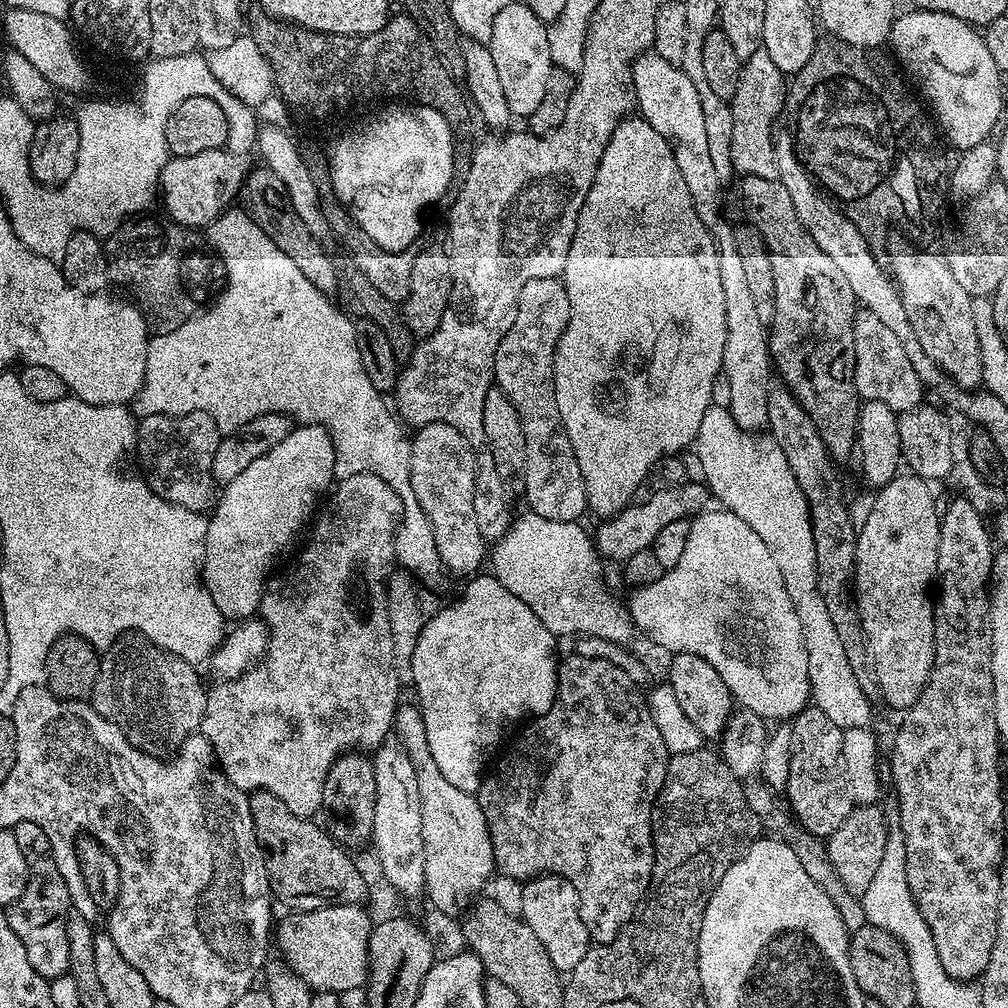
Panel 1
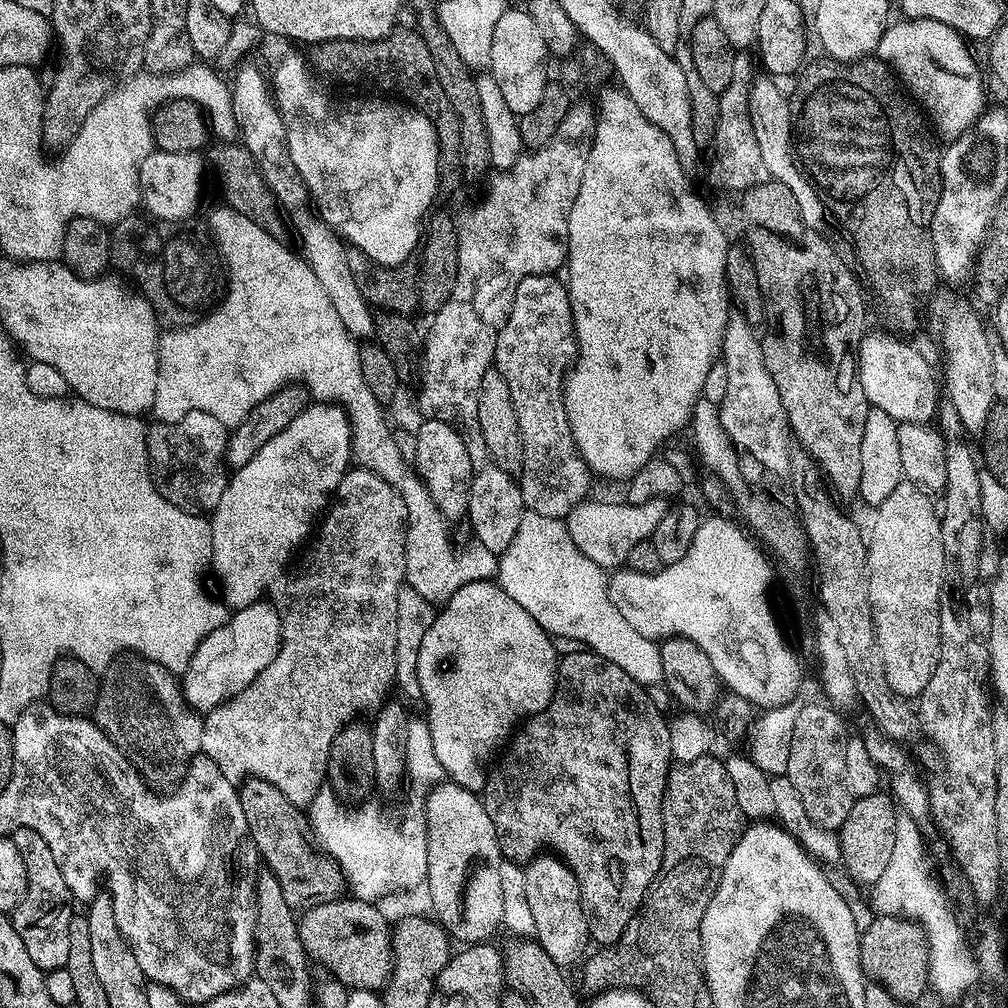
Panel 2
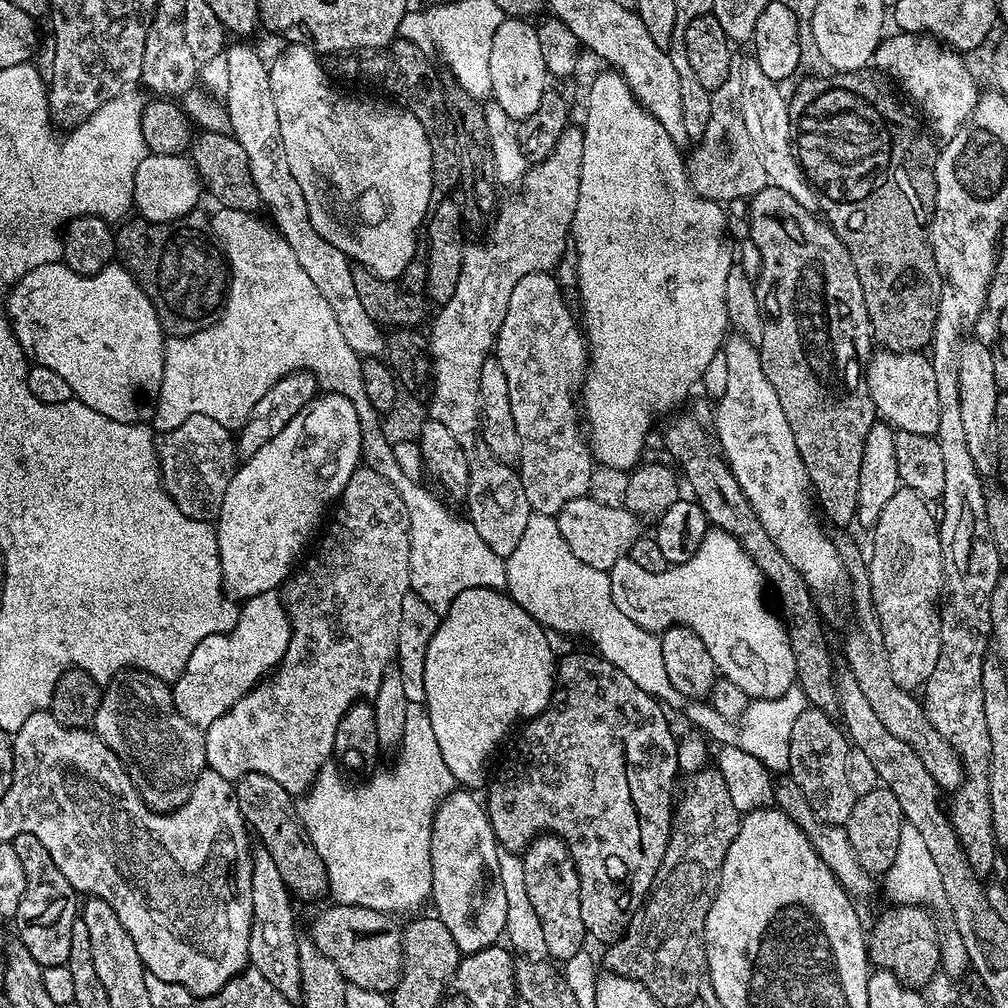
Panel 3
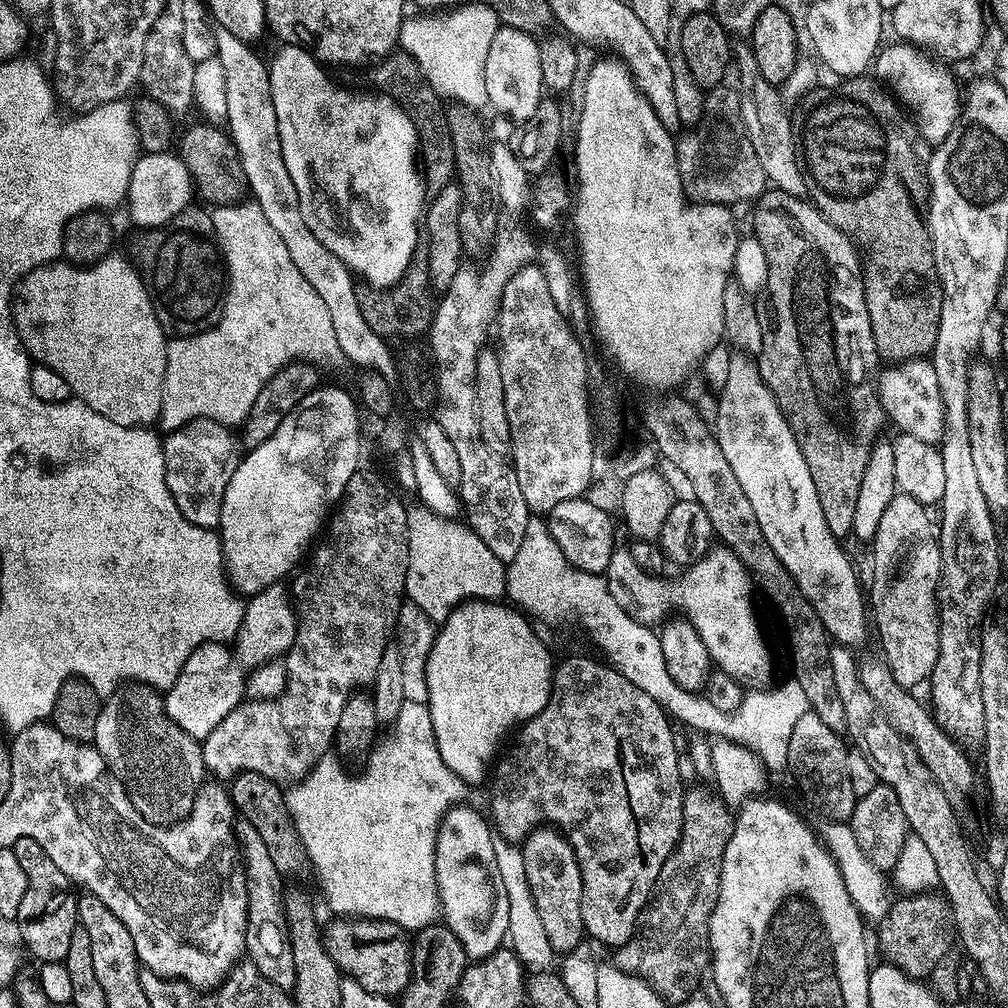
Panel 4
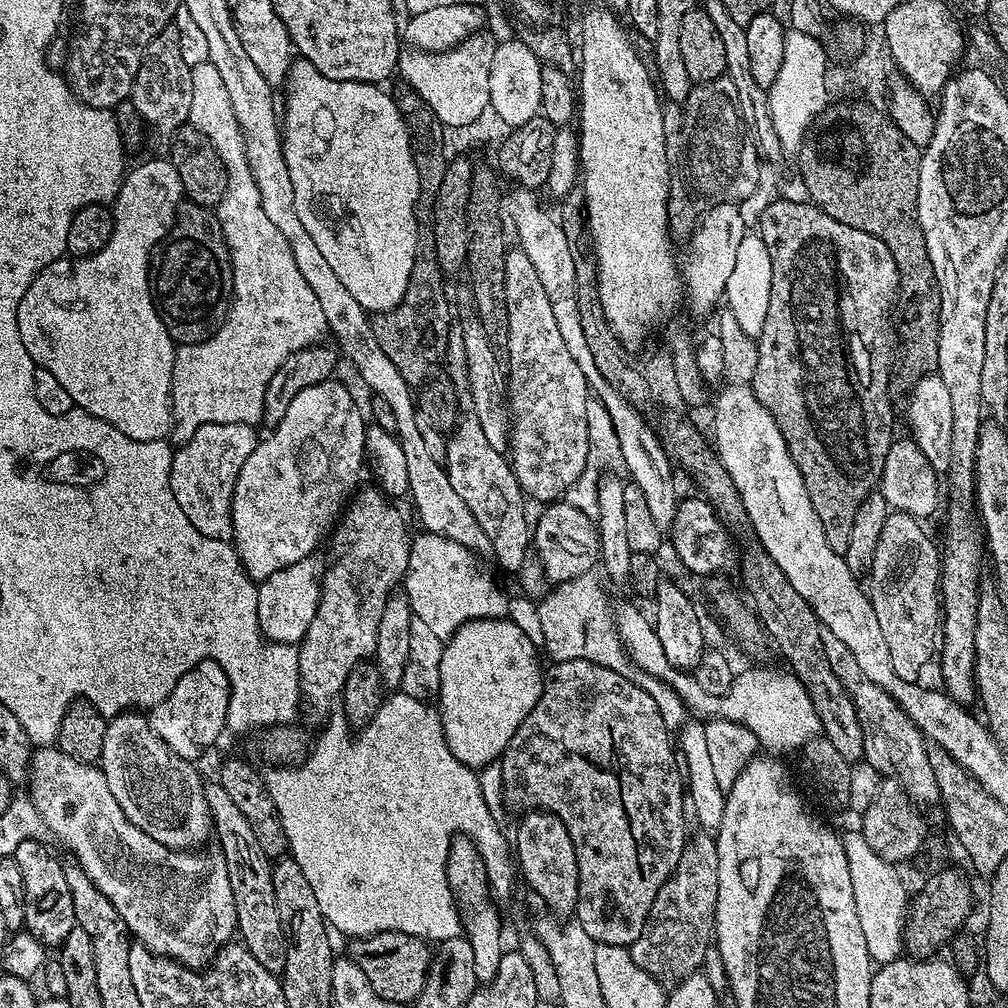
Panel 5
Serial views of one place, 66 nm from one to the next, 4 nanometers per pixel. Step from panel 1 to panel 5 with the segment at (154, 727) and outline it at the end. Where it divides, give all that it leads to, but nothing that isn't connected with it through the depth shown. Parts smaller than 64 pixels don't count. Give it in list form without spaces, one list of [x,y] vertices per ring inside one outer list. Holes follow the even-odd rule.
[[[125,714],[107,721],[98,761],[106,786],[110,786],[110,794],[122,806],[122,814],[138,830],[150,834],[154,842],[162,842],[167,848],[196,850],[210,836],[205,781],[200,780],[195,766],[191,759],[176,756],[149,728],[149,721],[143,715]]]

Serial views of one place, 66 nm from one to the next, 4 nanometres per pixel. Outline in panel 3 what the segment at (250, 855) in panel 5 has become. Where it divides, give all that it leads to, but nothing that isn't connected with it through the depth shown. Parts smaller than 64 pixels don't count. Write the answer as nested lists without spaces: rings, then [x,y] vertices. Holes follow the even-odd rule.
[[[255,847],[252,857],[251,908],[252,924],[248,958],[250,966],[270,983],[282,998],[296,1002],[301,999],[302,970],[298,962],[300,940],[296,936],[296,918],[292,914],[293,897],[282,882],[278,866],[266,849]]]

